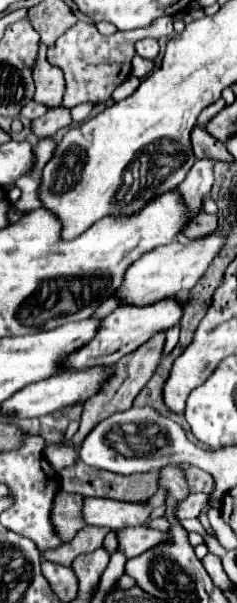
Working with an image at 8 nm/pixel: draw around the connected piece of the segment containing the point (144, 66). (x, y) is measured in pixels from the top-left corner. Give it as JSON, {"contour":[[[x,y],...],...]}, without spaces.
{"contour":[[[136,54],[131,61],[131,75],[142,79],[153,71],[154,66],[152,60],[138,57]]]}

